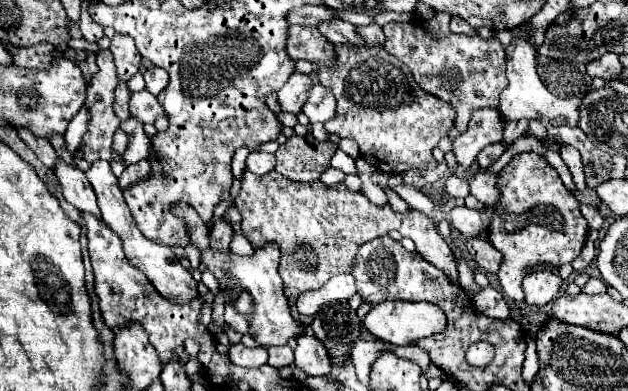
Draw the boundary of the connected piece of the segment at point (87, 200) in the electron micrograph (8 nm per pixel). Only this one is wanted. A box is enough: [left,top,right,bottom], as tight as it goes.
[55,158,99,214]

